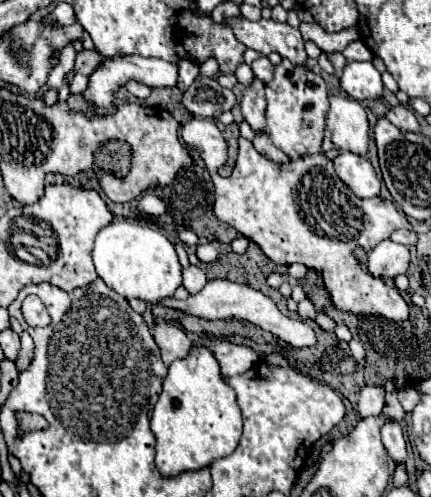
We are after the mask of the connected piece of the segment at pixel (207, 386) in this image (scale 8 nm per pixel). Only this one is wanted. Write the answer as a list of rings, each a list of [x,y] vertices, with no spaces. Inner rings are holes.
[[[194,345],[184,359],[176,359],[168,367],[168,375],[164,377],[162,393],[154,405],[150,423],[156,437],[156,467],[166,477],[180,475],[182,471],[198,471],[202,467],[208,467],[214,459],[226,457],[236,449],[242,437],[242,413],[236,403],[236,393],[228,385],[226,377],[220,371],[216,355],[212,355],[208,347]]]

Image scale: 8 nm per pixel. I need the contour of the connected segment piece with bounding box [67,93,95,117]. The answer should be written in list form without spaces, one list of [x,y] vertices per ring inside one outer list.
[[[81,93],[69,96],[67,103],[72,111],[82,111],[87,117],[95,115],[93,104],[86,101]]]

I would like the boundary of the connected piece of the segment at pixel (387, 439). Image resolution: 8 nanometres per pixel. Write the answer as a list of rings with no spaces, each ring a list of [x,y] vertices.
[[[386,421],[386,425],[382,427],[382,443],[390,455],[390,459],[400,465],[406,461],[406,441],[402,437],[402,427],[400,423],[394,421]]]

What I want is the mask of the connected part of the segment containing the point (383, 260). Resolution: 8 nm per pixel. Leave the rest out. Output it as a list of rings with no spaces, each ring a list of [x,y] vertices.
[[[390,239],[376,245],[372,251],[368,251],[368,271],[374,277],[396,277],[400,273],[406,273],[410,263],[410,251],[406,245],[394,243]]]

